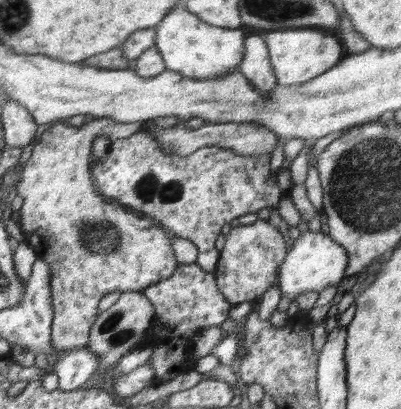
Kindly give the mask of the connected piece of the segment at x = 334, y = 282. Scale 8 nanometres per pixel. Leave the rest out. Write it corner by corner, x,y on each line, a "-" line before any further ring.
310,230
300,233
289,256
286,256
285,263
281,265
281,274
278,275
281,296
293,301
307,292
320,292
326,286
338,286
349,264
350,254
346,253
346,249
329,234

